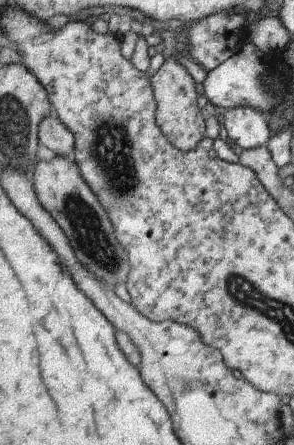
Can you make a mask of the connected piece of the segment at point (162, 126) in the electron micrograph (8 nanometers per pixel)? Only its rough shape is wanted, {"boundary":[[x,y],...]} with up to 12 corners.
{"boundary":[[180,62],[152,78],[157,122],[170,144],[205,137],[199,86]]}

